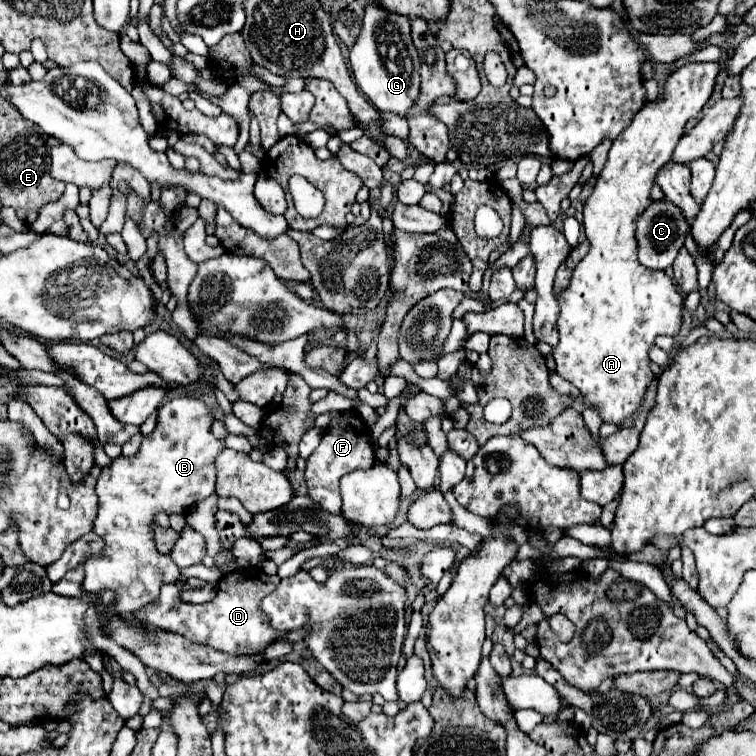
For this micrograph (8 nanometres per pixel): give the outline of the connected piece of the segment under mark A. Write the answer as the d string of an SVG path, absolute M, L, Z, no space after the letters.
M696 63L676 69L666 81L666 93L662 99L648 103L618 135L608 153L608 161L596 179L594 191L584 205L584 229L590 249L586 257L576 265L570 287L558 297L560 303L560 341L552 351L556 361L556 373L568 379L580 389L594 409L602 413L604 421L622 425L640 405L654 373L650 371L648 349L658 335L676 335L682 323L682 297L674 281L664 271L652 271L638 263L638 239L636 219L650 205L650 189L654 187L656 173L670 161L670 155L684 133L684 125L690 117L698 117L702 107L712 95L714 79L720 71L718 63Z

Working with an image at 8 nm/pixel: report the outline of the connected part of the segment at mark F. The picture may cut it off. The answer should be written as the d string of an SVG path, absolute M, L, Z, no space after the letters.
M354 411L348 413L332 413L330 425L326 427L320 445L314 449L314 453L306 459L306 485L308 485L308 495L322 503L322 509L330 513L338 513L342 507L342 497L340 497L340 479L356 469L370 469L374 465L374 449L372 449L372 437L368 425L358 419Z

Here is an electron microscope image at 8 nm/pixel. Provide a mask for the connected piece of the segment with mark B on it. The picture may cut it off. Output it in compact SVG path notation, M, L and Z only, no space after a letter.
M178 397L160 407L158 423L150 435L144 435L140 451L134 457L120 455L108 467L102 467L96 483L98 513L92 531L104 539L104 549L86 563L84 591L116 591L116 607L132 615L152 603L164 583L178 579L180 569L168 557L158 553L154 543L156 513L188 513L194 503L204 501L216 489L216 455L224 441L212 435L214 415L210 407L194 397Z

